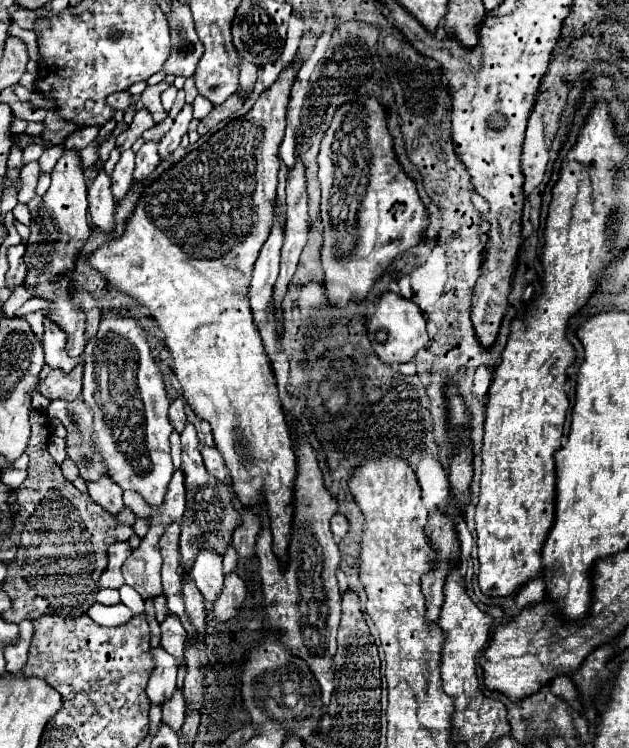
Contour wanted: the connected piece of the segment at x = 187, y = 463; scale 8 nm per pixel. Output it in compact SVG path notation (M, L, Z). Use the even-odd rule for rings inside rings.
M187 422L185 430L181 432L181 450L183 450L181 468L185 472L185 488L187 488L187 508L185 508L185 516L181 524L181 566L185 572L189 572L197 552L203 546L213 548L219 554L225 552L235 526L241 522L241 516L233 508L229 486L225 482L219 482L205 470L203 458L199 452L197 430L191 422Z

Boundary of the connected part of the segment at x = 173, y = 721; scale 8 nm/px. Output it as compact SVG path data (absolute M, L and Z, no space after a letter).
M177 688L169 700L163 704L163 722L169 724L175 732L179 732L183 724L183 712L185 712L185 698L183 688Z

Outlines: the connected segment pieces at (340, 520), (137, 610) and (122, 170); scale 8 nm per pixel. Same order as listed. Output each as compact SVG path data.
M335 514L335 516L331 518L331 532L333 532L333 536L335 536L337 540L343 540L343 538L347 536L347 532L349 532L349 522L345 520L345 516Z
M123 584L119 588L119 594L121 594L121 602L133 612L133 614L141 614L143 612L143 598L133 590L129 588L127 584Z
M131 148L123 150L121 158L119 158L119 162L117 162L117 166L115 166L113 174L111 174L111 182L113 182L111 190L113 190L113 196L115 196L117 202L125 196L125 192L131 186L133 168L135 168L135 154L133 154L133 150Z

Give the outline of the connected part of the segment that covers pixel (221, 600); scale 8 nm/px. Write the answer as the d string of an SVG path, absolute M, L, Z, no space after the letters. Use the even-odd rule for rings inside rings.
M225 574L225 584L221 596L213 602L213 616L217 620L231 620L245 600L245 582L235 574Z

